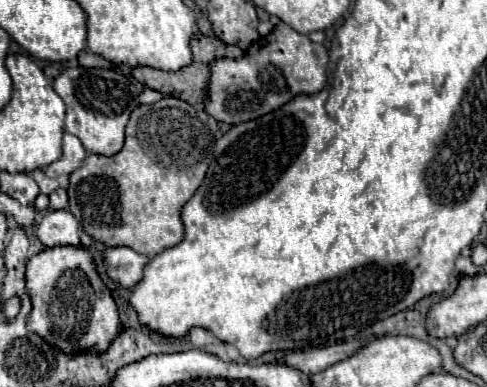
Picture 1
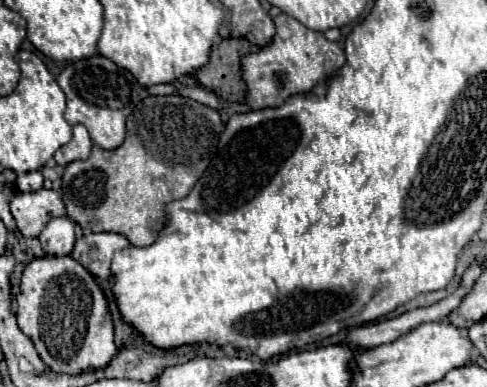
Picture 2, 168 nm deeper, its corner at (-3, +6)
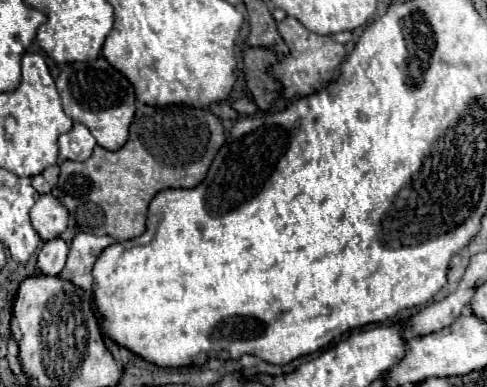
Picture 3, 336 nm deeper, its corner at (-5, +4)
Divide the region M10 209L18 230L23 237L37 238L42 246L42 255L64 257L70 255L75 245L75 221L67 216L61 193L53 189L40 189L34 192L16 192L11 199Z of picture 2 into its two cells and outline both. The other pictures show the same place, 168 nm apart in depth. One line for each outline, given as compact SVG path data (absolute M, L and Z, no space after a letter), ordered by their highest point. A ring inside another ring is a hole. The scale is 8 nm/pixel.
M53 189L16 192L10 209L20 234L27 238L37 238L50 219L67 216L62 194Z
M68 216L50 219L42 233L37 237L42 246L42 255L64 257L70 255L75 245L75 221Z

